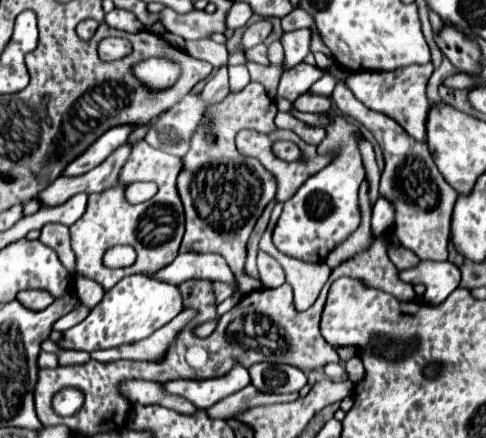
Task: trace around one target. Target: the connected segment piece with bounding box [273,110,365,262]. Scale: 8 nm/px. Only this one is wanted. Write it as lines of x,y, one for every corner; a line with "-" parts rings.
331,110
329,112
329,122
325,126
325,142
321,146
323,152
327,150
337,150
337,158
321,170
321,174
315,174
313,178
309,178
285,204
283,204
283,212
277,220
277,226
273,230
273,244
287,256
293,256
293,258
299,258
299,260
305,260
305,262
321,262
331,248
335,248
341,240
345,240
357,226
359,226
359,208
357,208
357,192
359,192
359,186
361,182
365,180
365,168
363,168
363,160
361,160
361,152
359,152
359,138
361,138
361,132
355,124
347,122
339,112

